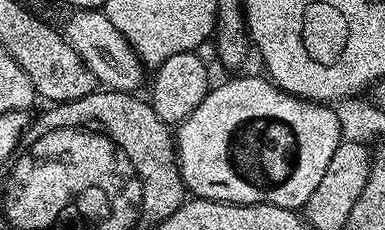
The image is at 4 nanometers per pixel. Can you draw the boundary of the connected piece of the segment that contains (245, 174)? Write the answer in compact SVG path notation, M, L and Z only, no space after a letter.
M241 75L230 76L233 78L223 82L222 85L214 84L203 99L203 103L199 103L199 107L195 107L195 111L191 111L191 115L187 115L187 119L183 119L180 125L176 126L177 166L181 172L185 188L194 198L202 197L208 201L226 201L232 205L274 205L294 211L300 210L307 203L307 199L311 199L311 195L315 195L315 187L319 187L319 183L323 183L323 174L327 171L327 163L331 163L331 155L335 155L335 147L339 147L342 143L343 138L337 118L337 110L325 103L304 101L301 97L292 97L274 85L268 76L237 76Z

